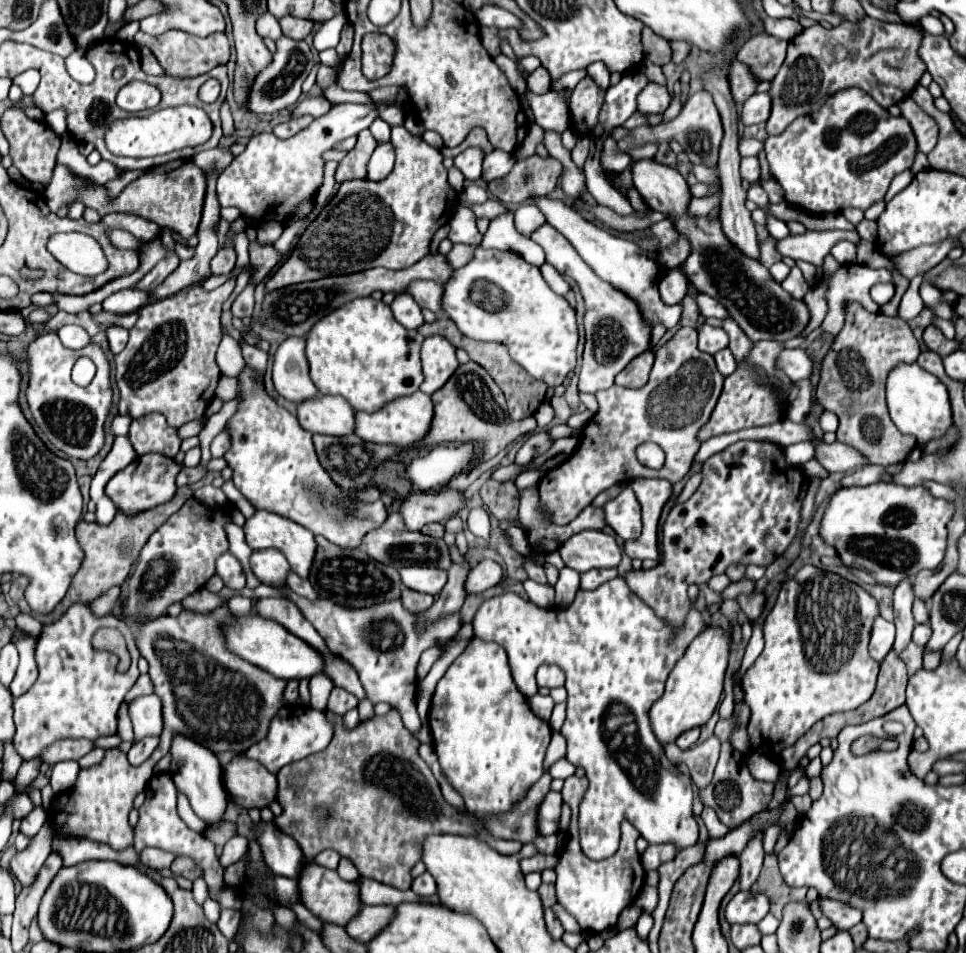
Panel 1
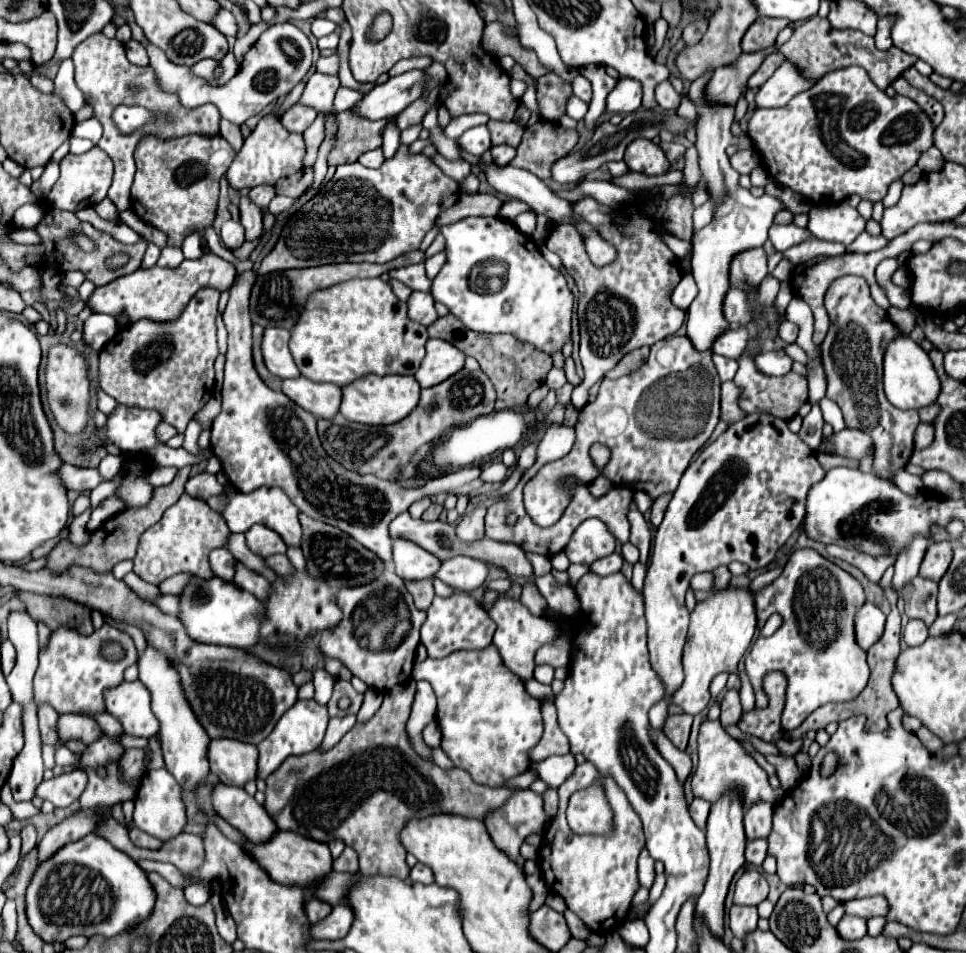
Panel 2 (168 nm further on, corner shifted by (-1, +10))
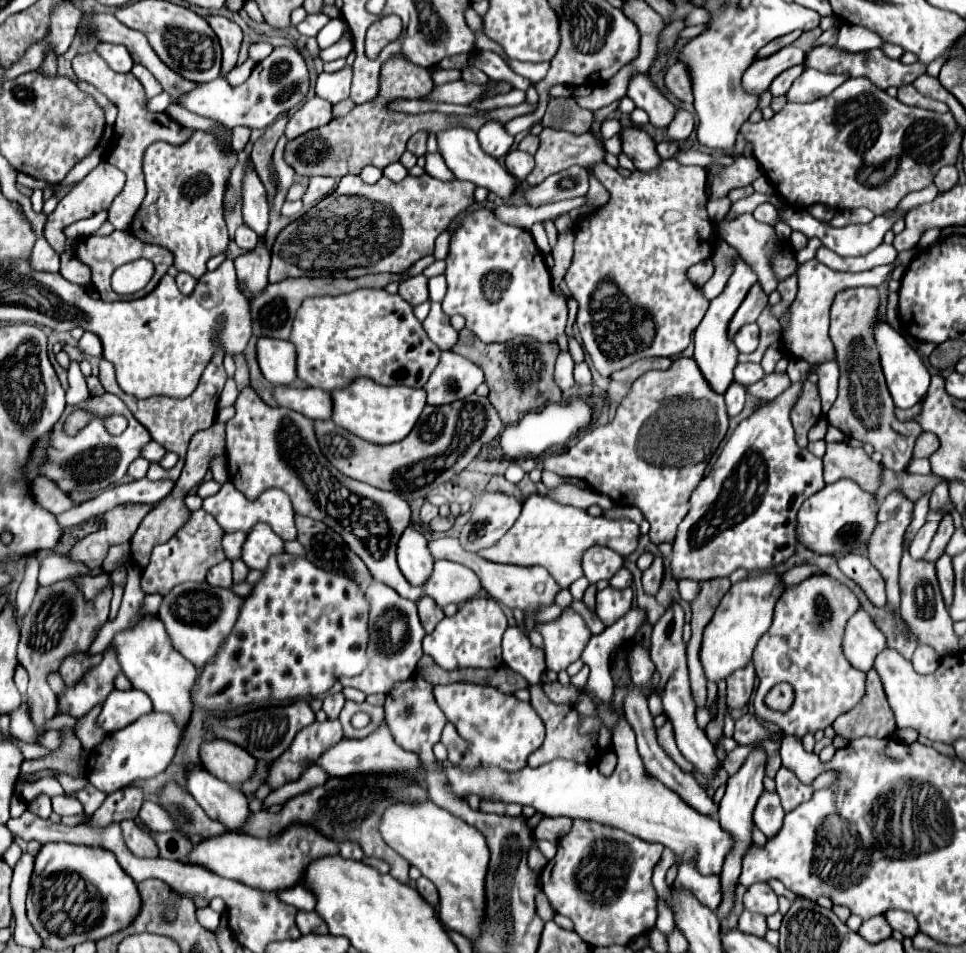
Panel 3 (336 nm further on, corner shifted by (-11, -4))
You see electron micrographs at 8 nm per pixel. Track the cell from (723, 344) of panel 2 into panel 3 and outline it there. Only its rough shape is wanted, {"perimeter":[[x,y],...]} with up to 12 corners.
{"perimeter":[[739,362],[735,382],[751,386],[765,376],[761,364]]}

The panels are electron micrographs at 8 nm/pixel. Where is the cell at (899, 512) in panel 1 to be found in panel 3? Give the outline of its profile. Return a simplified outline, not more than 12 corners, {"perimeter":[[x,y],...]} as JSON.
{"perimeter":[[853,480],[803,502],[797,538],[817,554],[865,552],[879,502]]}

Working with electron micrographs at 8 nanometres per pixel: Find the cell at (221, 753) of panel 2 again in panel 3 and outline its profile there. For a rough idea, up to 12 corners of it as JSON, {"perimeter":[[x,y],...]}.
{"perimeter":[[221,740],[201,746],[207,772],[235,788],[253,778],[257,760]]}

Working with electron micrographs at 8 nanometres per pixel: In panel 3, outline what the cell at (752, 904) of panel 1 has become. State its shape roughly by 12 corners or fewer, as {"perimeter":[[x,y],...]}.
{"perimeter":[[769,884],[745,892],[745,908],[769,916],[777,912],[777,894]]}

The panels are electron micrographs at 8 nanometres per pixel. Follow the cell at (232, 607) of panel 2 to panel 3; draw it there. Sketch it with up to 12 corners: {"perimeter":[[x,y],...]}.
{"perimeter":[[207,582],[175,586],[159,608],[173,648],[201,670],[245,598]]}

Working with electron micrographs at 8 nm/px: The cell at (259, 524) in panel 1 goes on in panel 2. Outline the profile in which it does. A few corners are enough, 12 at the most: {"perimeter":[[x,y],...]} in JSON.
{"perimeter":[[281,488],[223,492],[231,532],[253,524],[299,546],[297,506]]}

